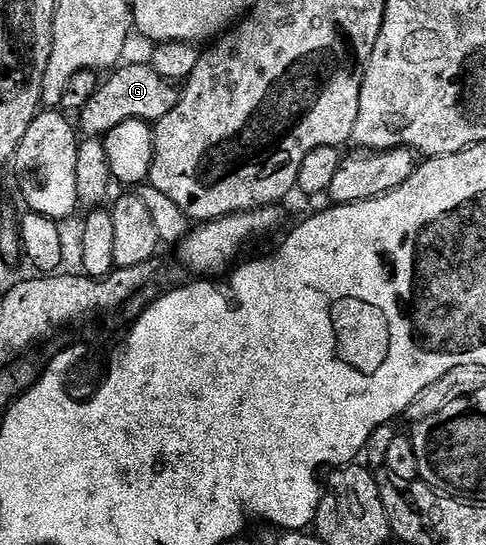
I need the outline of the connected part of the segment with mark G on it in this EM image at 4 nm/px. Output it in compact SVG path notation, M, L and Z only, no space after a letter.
M150 64L123 66L113 69L101 81L98 92L94 92L94 96L90 96L90 104L86 104L86 108L79 110L78 126L85 135L109 134L114 128L118 128L118 124L122 124L126 120L142 120L154 124L159 118L166 116L166 112L170 112L170 108L174 108L174 104L178 104L180 90L173 83L158 76L158 72Z

